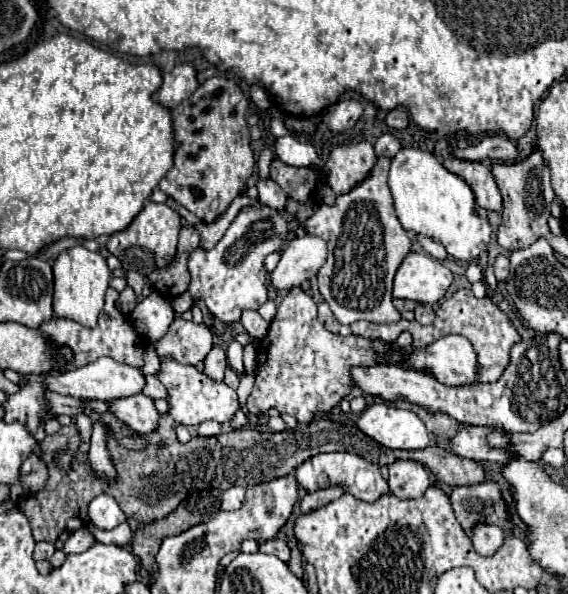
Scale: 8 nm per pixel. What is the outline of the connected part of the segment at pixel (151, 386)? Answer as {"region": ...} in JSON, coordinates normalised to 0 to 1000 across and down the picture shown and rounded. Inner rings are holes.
{"region":[[[268,631],[257,635],[257,652],[254,652],[250,662],[261,665],[261,668],[268,668],[268,672],[292,672],[296,668],[292,652],[278,641],[278,635],[268,635]]]}

